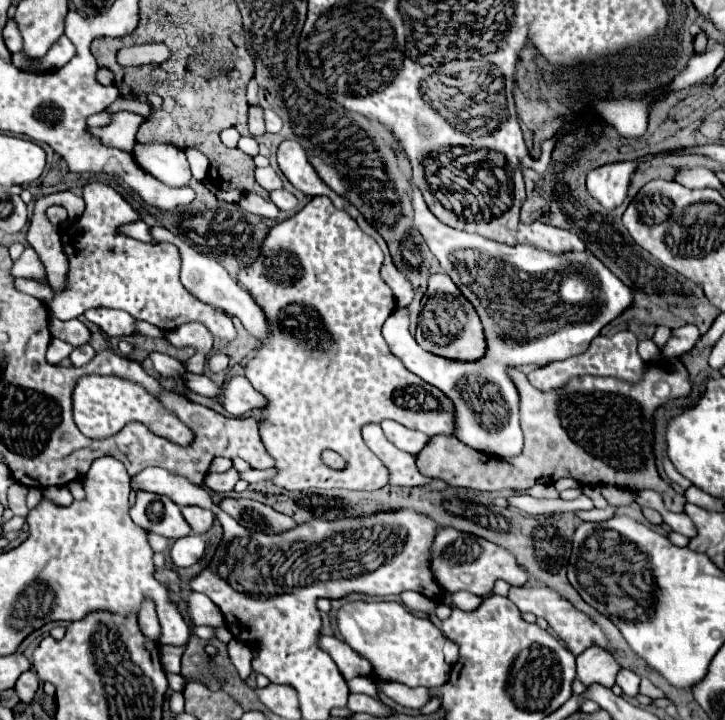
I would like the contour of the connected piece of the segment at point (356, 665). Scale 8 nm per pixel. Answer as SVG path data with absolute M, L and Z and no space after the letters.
M319 636L319 644L323 650L329 652L329 656L335 660L337 668L341 670L345 680L357 678L357 676L367 676L373 678L373 666L369 660L361 658L347 642L335 638L335 636Z

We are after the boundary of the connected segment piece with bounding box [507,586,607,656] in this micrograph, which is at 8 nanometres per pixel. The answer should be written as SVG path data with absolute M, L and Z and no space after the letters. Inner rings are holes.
M521 586L521 588L511 588L507 598L521 610L521 612L533 612L535 616L543 616L549 626L555 630L555 634L567 644L567 648L577 656L581 654L587 646L591 644L599 644L603 648L607 648L607 640L605 640L605 634L603 630L591 622L585 614L581 614L579 610L575 610L563 596L559 596L555 590L551 588L545 588L545 586L539 586L539 588L527 588L527 586Z

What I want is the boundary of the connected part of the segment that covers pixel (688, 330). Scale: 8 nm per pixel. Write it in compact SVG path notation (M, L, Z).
M686 324L677 329L672 330L671 338L667 340L667 344L663 346L663 354L671 354L671 356L679 356L683 352L689 352L700 339L699 329L693 324Z

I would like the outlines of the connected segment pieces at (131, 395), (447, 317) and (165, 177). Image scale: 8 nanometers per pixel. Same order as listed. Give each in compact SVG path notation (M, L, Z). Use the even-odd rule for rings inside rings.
M91 374L91 376L79 378L73 392L73 414L75 414L75 424L89 438L105 438L109 434L119 432L127 422L139 420L139 422L145 422L155 434L165 436L171 442L177 442L181 446L193 440L191 430L185 424L181 424L171 412L167 412L153 394L117 376Z
M433 274L429 278L423 300L431 300L419 314L415 330L415 340L423 346L423 350L453 360L477 360L485 354L485 336L479 316L447 274Z
M135 144L133 156L141 168L167 186L189 186L193 176L183 150L157 144Z

